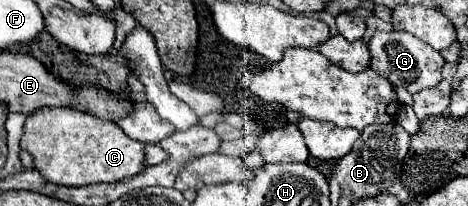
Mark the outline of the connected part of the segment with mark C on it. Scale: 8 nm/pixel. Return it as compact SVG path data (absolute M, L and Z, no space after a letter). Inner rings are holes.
M45 107L29 113L19 145L33 157L33 167L43 175L43 179L55 185L83 187L93 183L119 183L145 169L145 143L127 137L117 123L69 107Z

